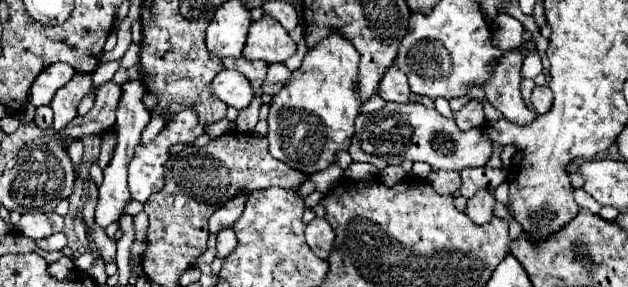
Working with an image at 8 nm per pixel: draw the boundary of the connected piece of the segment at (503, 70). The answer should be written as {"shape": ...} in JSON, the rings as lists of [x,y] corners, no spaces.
{"shape":[[[519,50],[505,52],[505,56],[497,62],[491,80],[487,82],[487,86],[483,86],[483,90],[487,100],[503,114],[505,120],[519,126],[527,126],[537,116],[527,108],[519,92],[521,64],[523,56]]]}

